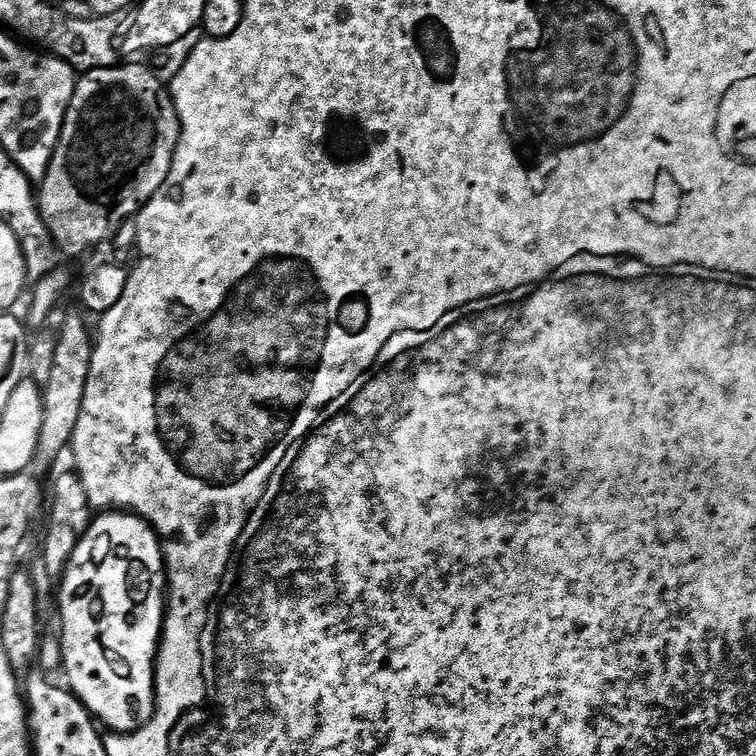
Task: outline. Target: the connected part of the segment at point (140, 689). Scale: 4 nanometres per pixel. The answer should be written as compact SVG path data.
M108 510L91 521L84 529L74 554L68 560L68 567L60 584L60 644L64 647L64 672L68 675L67 687L84 704L84 707L104 727L116 734L131 734L139 731L156 712L155 667L156 653L160 651L160 633L164 630L164 610L166 607L166 573L162 541L146 520L123 510Z

